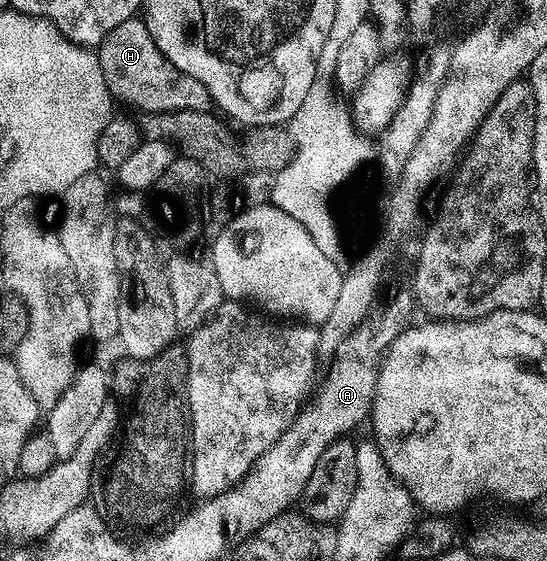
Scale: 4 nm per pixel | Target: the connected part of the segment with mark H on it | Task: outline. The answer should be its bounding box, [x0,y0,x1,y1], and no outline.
[98,19,213,115]

